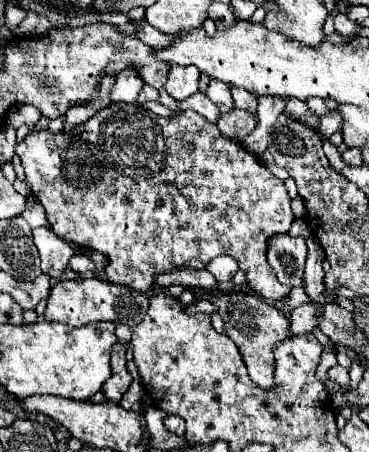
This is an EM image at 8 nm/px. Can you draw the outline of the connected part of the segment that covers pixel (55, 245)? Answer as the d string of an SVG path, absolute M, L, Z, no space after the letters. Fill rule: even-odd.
M48 227L34 229L34 243L36 243L40 259L42 259L42 271L52 275L54 279L60 277L62 271L68 267L68 261L72 255L86 251L84 247L66 243L64 239L56 237Z

